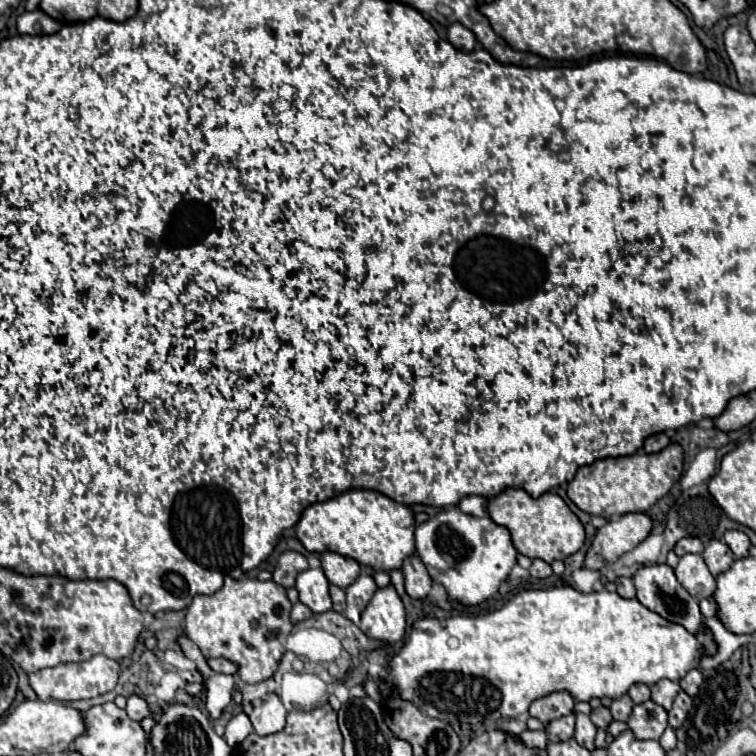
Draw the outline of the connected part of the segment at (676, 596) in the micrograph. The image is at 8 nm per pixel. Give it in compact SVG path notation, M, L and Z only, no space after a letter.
M644 565L634 575L634 585L638 591L638 601L648 607L650 611L656 611L670 623L682 625L688 633L698 635L702 629L702 613L698 607L698 599L692 597L676 579L674 569L670 565Z

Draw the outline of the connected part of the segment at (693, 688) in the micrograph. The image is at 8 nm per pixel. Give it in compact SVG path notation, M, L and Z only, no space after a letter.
M690 669L690 671L680 679L680 687L682 687L688 695L696 695L700 683L702 683L702 673L700 673L698 669Z

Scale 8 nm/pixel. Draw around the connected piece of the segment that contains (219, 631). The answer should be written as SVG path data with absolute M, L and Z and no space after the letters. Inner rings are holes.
M226 577L224 587L220 591L216 591L212 595L196 595L192 599L190 607L186 609L184 631L186 631L186 637L200 647L204 657L226 657L226 659L238 663L238 667L240 667L238 673L246 683L258 683L258 681L272 677L272 673L278 667L280 657L286 651L284 639L292 629L290 609L292 609L292 603L286 597L286 589L280 587L278 583L260 581L260 579Z

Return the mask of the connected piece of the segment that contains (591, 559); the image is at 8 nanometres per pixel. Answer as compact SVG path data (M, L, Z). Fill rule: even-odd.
M626 513L610 519L596 531L584 565L588 569L602 569L606 563L616 561L620 555L642 543L650 529L652 521L644 513Z

